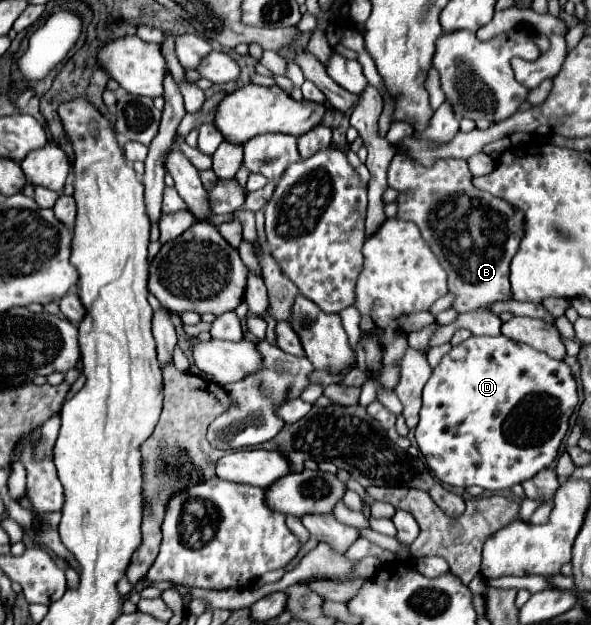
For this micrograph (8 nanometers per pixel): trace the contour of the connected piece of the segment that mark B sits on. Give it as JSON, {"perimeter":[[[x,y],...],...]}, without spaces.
{"perimeter":[[[395,155],[389,165],[389,187],[399,189],[397,217],[419,225],[423,239],[439,257],[449,275],[449,291],[457,295],[453,307],[459,313],[477,307],[509,301],[509,263],[523,239],[523,213],[507,201],[479,191],[471,183],[473,175],[463,159],[439,159],[433,167],[423,167],[409,157]]]}

